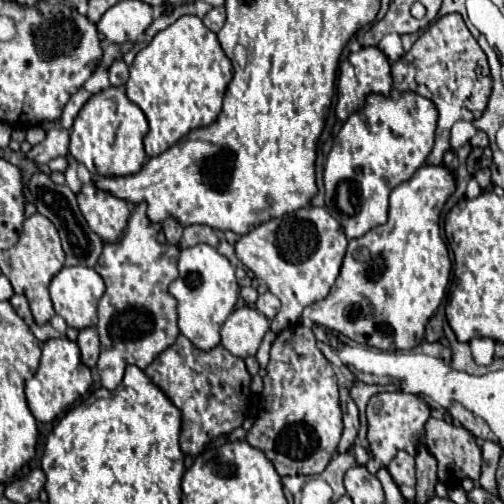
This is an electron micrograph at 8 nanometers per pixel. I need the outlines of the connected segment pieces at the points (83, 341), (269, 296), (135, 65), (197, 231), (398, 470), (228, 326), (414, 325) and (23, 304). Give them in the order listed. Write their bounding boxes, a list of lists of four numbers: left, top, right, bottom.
[[78,328,100,368],[256,292,280,320],[126,16,234,156],[178,224,218,248],[388,452,416,486],[222,308,268,358],[302,164,456,350],[10,294,32,320]]

